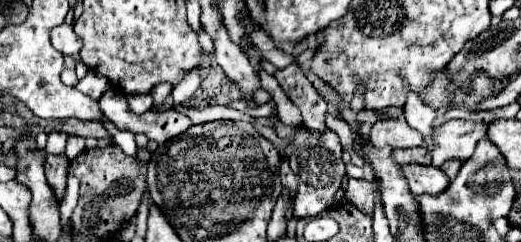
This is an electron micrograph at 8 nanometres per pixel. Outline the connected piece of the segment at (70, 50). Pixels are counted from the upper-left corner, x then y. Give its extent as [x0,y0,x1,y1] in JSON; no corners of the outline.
[52,23,82,57]

